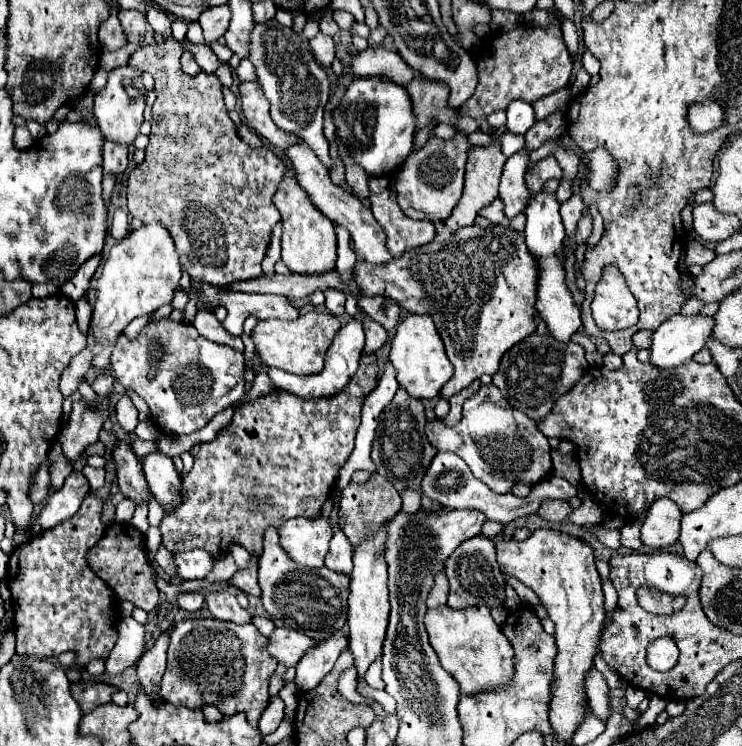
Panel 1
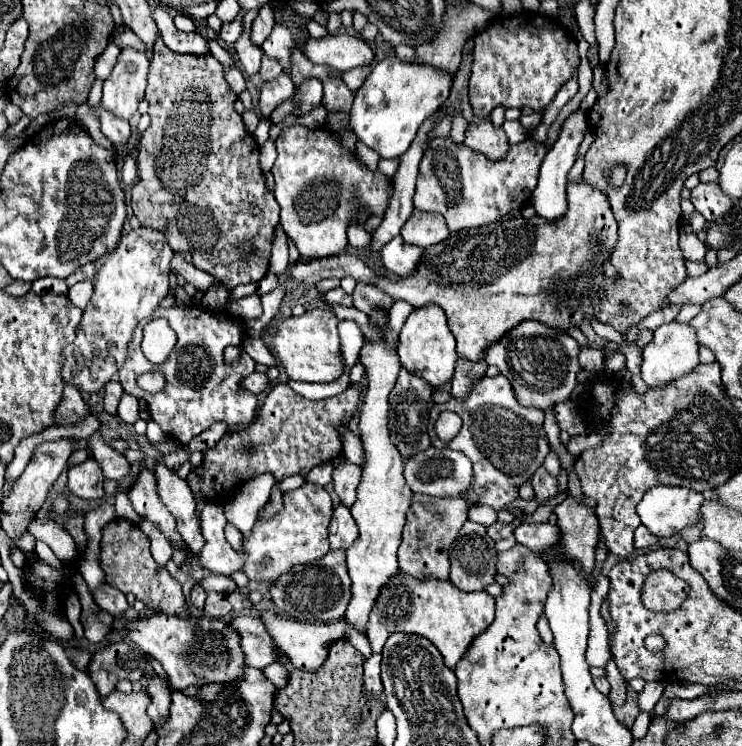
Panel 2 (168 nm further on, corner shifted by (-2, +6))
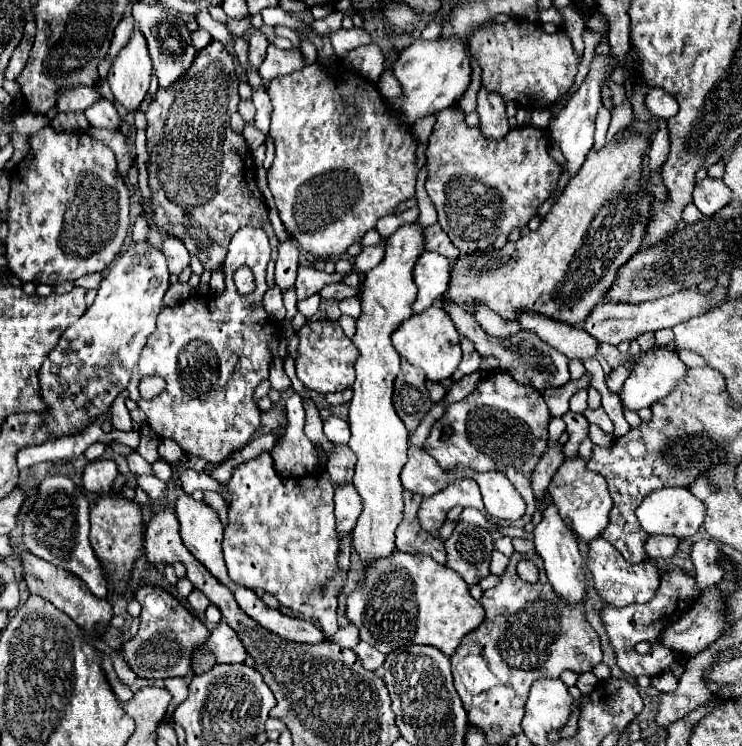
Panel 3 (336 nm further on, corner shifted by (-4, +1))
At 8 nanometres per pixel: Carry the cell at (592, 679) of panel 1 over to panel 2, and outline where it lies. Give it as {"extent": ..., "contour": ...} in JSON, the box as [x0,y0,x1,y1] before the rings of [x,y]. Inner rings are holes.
{"extent":[587,609,611,667],"contour":[[[589,609],[589,645],[587,645],[587,663],[591,667],[603,667],[611,657],[611,649],[607,643],[605,621],[599,615],[599,609]]]}

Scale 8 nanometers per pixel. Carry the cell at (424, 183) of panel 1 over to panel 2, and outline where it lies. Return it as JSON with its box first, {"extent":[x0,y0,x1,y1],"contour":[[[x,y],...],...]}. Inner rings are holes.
{"extent":[413,137,545,231],"contour":[[[435,137],[421,159],[413,203],[419,211],[441,213],[449,231],[493,223],[529,201],[543,157],[545,145],[533,145],[531,139],[510,146],[503,159],[489,161],[469,147],[453,143],[449,137]]]}

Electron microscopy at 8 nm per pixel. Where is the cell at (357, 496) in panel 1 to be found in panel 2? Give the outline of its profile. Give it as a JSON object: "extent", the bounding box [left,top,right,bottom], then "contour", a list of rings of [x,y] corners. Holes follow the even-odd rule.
{"extent":[333,463,361,507],"contour":[[[345,463],[343,467],[333,471],[335,493],[339,495],[339,499],[345,507],[353,507],[353,503],[357,499],[359,483],[361,483],[361,467],[357,467],[353,463]]]}

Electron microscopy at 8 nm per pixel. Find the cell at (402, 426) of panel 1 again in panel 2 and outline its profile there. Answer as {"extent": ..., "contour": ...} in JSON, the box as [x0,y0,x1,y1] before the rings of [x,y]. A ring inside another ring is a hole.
{"extent":[389,369,433,461],"contour":[[[401,369],[397,383],[393,391],[389,393],[389,433],[393,435],[395,447],[401,451],[403,461],[409,459],[409,455],[415,455],[417,451],[425,451],[431,447],[431,439],[427,433],[427,423],[429,423],[429,411],[433,407],[433,389],[429,383],[419,379],[417,375],[411,375],[407,369]]]}

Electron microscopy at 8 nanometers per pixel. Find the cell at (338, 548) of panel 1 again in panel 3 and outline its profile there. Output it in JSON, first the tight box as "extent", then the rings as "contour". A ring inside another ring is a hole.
{"extent":[335,484,361,538],"contour":[[[339,484],[335,486],[335,518],[337,518],[337,532],[339,538],[347,536],[361,512],[361,500],[355,492],[353,484]]]}

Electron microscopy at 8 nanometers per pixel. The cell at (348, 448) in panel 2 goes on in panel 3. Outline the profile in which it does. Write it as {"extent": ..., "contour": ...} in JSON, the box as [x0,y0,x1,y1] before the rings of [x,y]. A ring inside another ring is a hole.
{"extent":[323,416,351,444],"contour":[[[329,416],[323,424],[323,432],[325,436],[333,442],[333,444],[347,444],[351,434],[349,434],[349,424],[337,416]]]}

